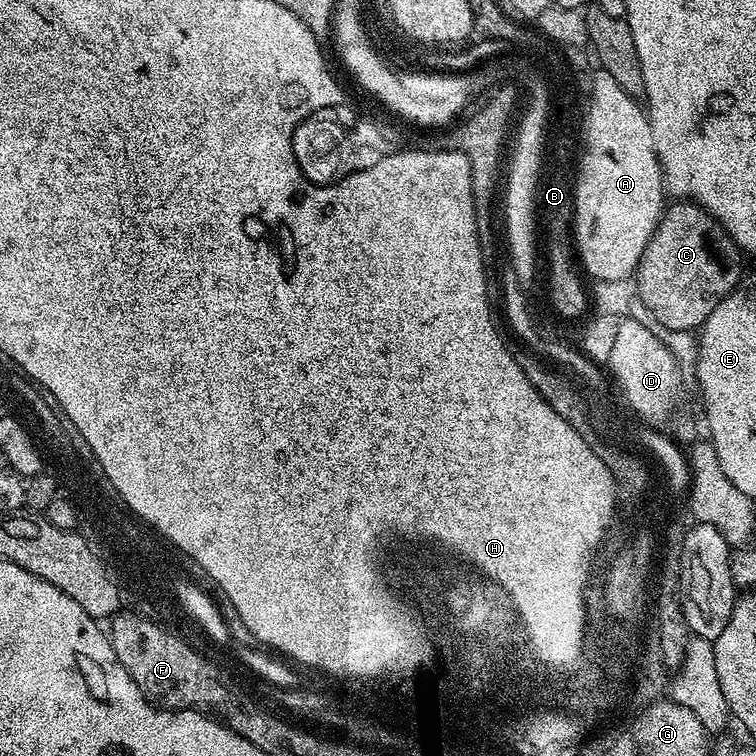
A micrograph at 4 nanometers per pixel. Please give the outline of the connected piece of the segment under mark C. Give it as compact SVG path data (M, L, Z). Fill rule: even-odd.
M677 199L672 203L665 207L664 218L635 270L634 292L663 325L671 330L695 333L714 314L714 306L740 283L742 253L705 208L690 200Z

